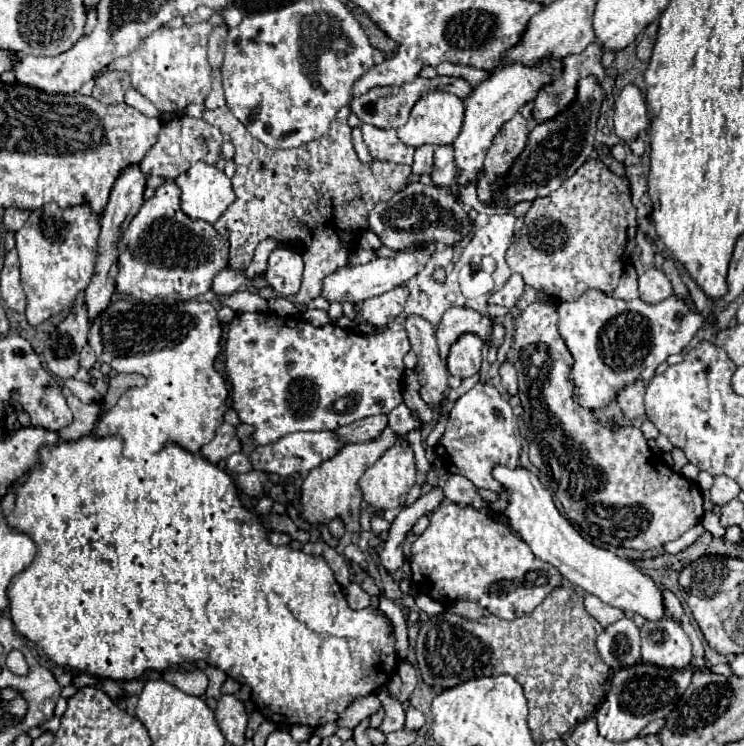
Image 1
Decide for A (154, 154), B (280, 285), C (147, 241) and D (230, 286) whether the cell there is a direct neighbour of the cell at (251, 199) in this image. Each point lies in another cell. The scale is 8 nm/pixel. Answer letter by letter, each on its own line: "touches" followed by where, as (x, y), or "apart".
A: touches (220, 132)
B: touches (303, 269)
C: touches (228, 242)
D: touches (236, 269)

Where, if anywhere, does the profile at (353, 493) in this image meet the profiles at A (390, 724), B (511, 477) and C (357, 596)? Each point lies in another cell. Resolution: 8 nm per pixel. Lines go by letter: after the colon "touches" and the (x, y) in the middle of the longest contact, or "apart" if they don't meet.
A: apart
B: apart
C: apart

